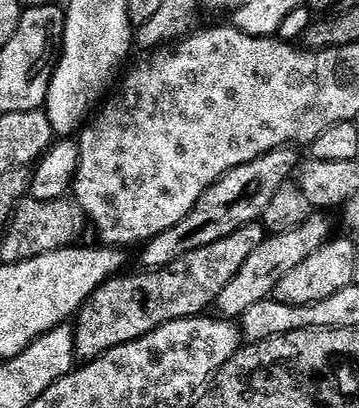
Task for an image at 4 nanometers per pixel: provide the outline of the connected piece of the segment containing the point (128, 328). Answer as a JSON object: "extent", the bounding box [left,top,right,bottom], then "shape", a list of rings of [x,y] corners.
{"extent":[74,222,268,361],"shape":[[[261,222],[249,223],[236,233],[216,241],[212,245],[204,245],[184,257],[180,257],[175,263],[169,263],[166,267],[161,267],[159,271],[146,271],[142,275],[119,274],[110,279],[104,285],[100,285],[92,293],[92,297],[82,306],[82,310],[76,316],[76,332],[74,338],[74,354],[79,360],[89,361],[98,359],[104,353],[116,349],[125,343],[131,343],[137,339],[143,339],[148,333],[152,333],[156,328],[162,327],[166,323],[171,323],[177,319],[193,319],[217,304],[220,293],[236,273],[260,249],[260,245],[268,238],[268,232]]]}

